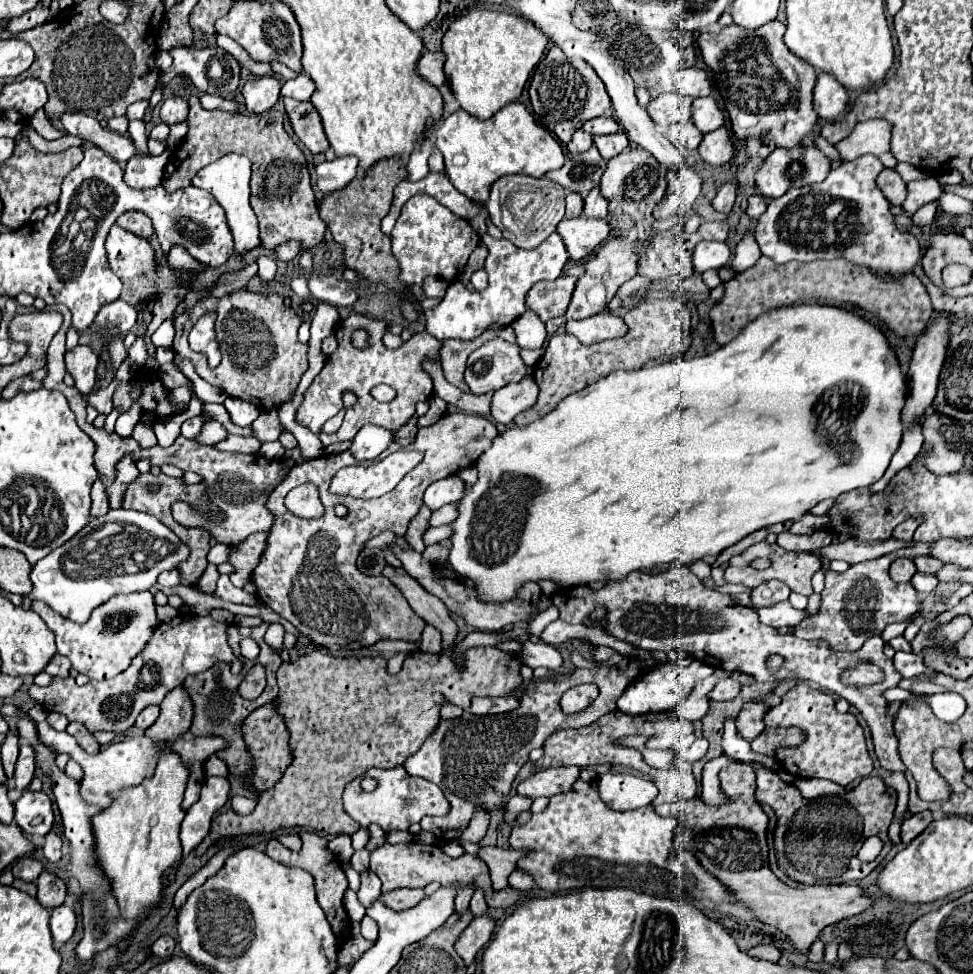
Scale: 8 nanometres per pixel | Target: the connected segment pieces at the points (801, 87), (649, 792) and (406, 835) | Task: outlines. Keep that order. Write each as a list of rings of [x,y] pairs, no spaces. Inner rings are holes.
[[[778,20],[764,24],[754,32],[732,24],[722,28],[718,36],[700,34],[698,46],[704,62],[714,74],[714,84],[724,98],[732,132],[736,138],[756,136],[764,144],[794,148],[804,136],[812,134],[816,112],[812,108],[812,90],[816,84],[816,70],[794,56],[782,36],[786,26]]]
[[[604,774],[598,778],[602,800],[614,810],[634,810],[648,806],[658,788],[652,780],[634,774]]]
[[[394,830],[394,832],[386,832],[388,842],[390,844],[400,844],[400,842],[412,842],[414,836],[408,830]]]

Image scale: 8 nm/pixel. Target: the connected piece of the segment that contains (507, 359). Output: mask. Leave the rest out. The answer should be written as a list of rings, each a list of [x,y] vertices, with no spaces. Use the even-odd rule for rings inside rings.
[[[490,340],[490,342],[486,342],[482,348],[478,348],[476,352],[470,354],[468,366],[466,366],[466,384],[468,384],[470,392],[474,392],[474,394],[500,390],[502,386],[506,386],[510,382],[520,382],[520,380],[524,380],[528,376],[530,376],[530,366],[526,366],[524,360],[520,358],[520,346],[510,344],[506,340]],[[478,362],[484,364],[480,374],[474,372],[474,364],[478,364]]]

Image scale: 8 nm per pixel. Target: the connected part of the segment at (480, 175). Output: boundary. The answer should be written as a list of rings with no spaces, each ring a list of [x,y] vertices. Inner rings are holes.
[[[520,102],[506,104],[488,120],[470,116],[466,110],[456,110],[436,126],[434,136],[436,136],[436,140],[434,140],[436,148],[444,154],[444,170],[448,174],[450,182],[454,184],[454,188],[458,192],[462,192],[464,196],[468,196],[470,200],[476,200],[476,202],[480,202],[480,200],[486,202],[492,182],[504,174],[530,174],[534,178],[542,178],[546,172],[562,168],[562,164],[566,160],[566,154],[564,154],[562,146],[558,144],[558,140],[548,130],[540,128],[536,124],[534,116]]]

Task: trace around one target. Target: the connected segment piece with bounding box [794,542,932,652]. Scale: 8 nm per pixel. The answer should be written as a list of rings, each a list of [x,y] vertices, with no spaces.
[[[918,542],[912,547],[892,552],[890,556],[880,556],[878,560],[866,560],[860,564],[852,564],[846,572],[836,574],[832,570],[826,572],[826,588],[822,590],[822,608],[818,614],[802,620],[794,634],[804,640],[824,638],[830,648],[840,652],[856,652],[866,642],[866,636],[874,632],[882,632],[884,626],[892,622],[904,622],[918,610],[918,596],[912,584],[896,584],[890,574],[890,562],[894,558],[910,558],[928,555],[932,542]]]

